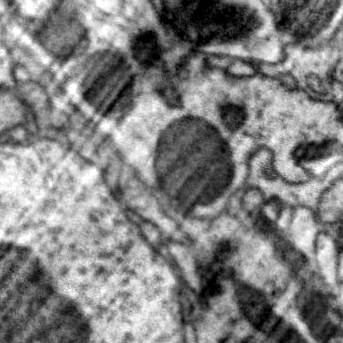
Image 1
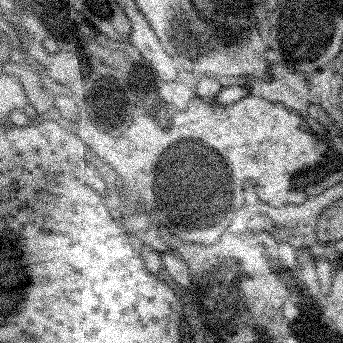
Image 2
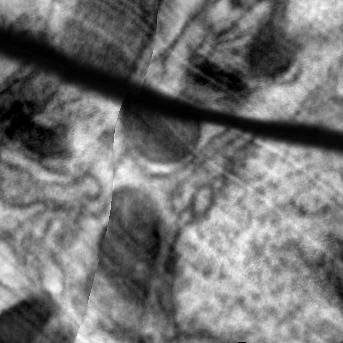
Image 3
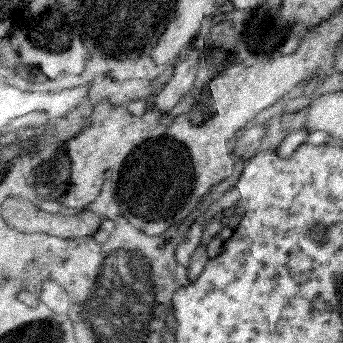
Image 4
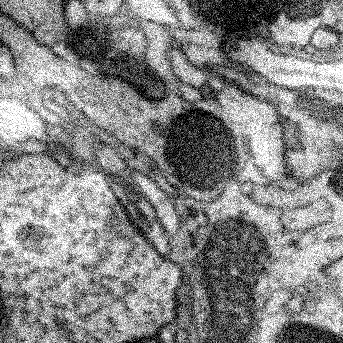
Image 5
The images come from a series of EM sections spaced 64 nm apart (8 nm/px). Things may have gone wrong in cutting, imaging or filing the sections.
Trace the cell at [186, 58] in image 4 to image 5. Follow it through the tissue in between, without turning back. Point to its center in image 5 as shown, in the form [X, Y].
[196, 77]

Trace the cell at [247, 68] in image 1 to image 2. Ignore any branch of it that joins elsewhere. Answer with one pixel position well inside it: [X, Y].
[234, 93]

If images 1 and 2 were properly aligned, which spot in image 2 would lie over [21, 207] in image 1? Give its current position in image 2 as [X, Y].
[20, 185]

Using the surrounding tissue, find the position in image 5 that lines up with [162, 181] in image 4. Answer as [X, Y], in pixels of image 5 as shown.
[196, 151]

